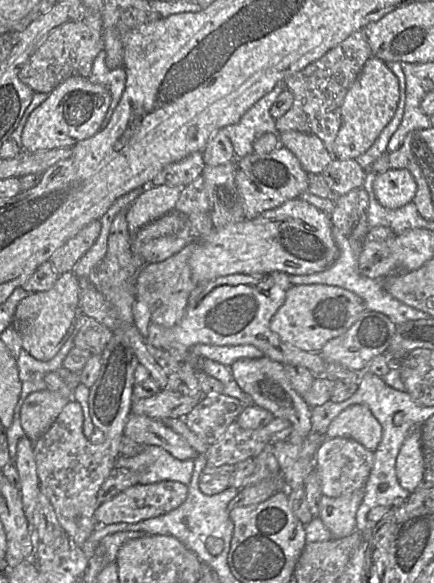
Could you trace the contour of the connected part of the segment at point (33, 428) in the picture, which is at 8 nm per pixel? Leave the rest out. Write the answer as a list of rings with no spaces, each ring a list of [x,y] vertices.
[[[72,373],[74,377],[68,377],[59,392],[41,390],[31,393],[24,401],[20,410],[21,426],[27,437],[35,443],[44,435],[55,422],[63,408],[72,400],[72,393],[79,382],[78,373]]]

